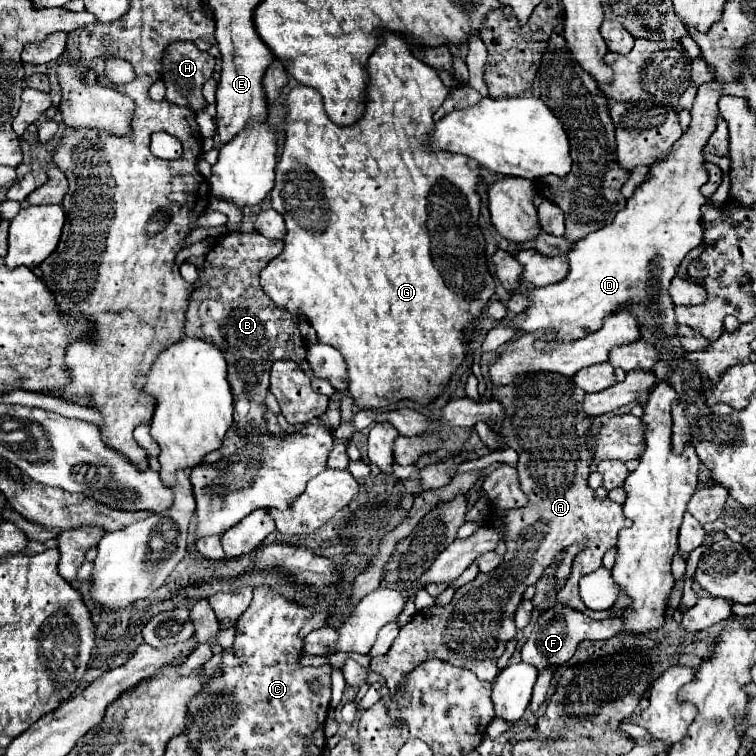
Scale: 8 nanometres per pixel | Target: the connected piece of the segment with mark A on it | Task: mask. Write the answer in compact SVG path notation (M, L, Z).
M521 374L515 378L511 386L495 386L493 388L493 400L501 402L505 408L505 418L501 422L501 434L507 438L509 448L521 450L519 452L519 478L521 478L521 488L529 498L529 504L519 510L509 510L507 514L501 514L497 510L491 512L491 518L487 526L501 528L507 538L507 554L503 564L489 572L489 574L479 574L473 582L461 586L453 600L447 606L433 606L427 610L421 610L415 614L415 618L401 628L399 636L393 640L389 652L381 660L373 660L373 672L381 674L391 690L391 698L397 698L397 692L403 686L403 678L413 670L415 666L423 664L425 660L439 658L443 662L449 662L453 666L467 668L477 674L479 680L493 682L495 674L499 674L497 660L505 650L505 644L517 634L515 626L515 610L523 600L523 592L527 586L535 584L537 578L543 574L543 570L563 552L563 548L571 544L581 544L585 542L585 548L577 554L571 578L567 580L565 588L557 592L557 602L561 606L571 606L571 610L579 610L593 620L603 620L609 616L619 614L619 610L625 608L625 604L615 604L613 610L609 612L593 612L589 610L581 598L579 598L579 578L601 568L603 554L617 544L617 532L627 526L627 518L623 514L621 504L611 502L609 498L597 500L595 492L589 488L587 478L589 478L589 466L591 466L591 446L587 446L587 430L591 430L591 418L583 414L583 398L585 390L579 390L571 378L563 378L563 374Z

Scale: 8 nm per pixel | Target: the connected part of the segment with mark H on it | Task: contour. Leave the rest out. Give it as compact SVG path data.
M191 42L171 44L163 56L163 82L167 84L167 100L173 104L191 108L193 112L205 110L207 102L201 94L201 88L213 76L213 70L215 70L215 58L209 52L201 52Z

